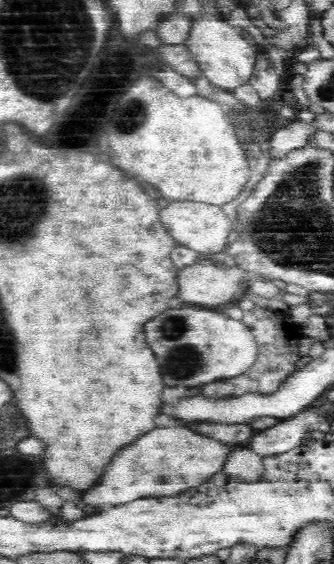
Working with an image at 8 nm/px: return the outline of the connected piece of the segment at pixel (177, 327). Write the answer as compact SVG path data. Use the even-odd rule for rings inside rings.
M170 308L156 318L152 318L146 326L146 342L154 350L156 360L162 370L162 378L168 386L192 386L192 384L204 384L210 380L218 380L220 376L232 377L246 370L257 357L257 342L255 334L246 324L238 320L238 316L232 314L220 314L210 308Z

